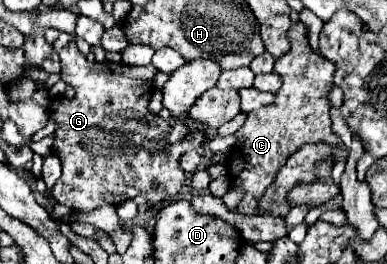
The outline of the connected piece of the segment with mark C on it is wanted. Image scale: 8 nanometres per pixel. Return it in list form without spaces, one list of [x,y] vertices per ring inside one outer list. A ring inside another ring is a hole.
[[[301,21],[293,25],[287,35],[291,49],[287,55],[275,61],[275,73],[281,75],[283,87],[275,93],[275,101],[271,105],[247,113],[243,127],[235,133],[237,143],[227,157],[227,169],[229,169],[227,175],[231,179],[231,189],[245,191],[241,203],[237,205],[237,211],[243,215],[263,215],[263,211],[259,209],[259,199],[263,197],[267,185],[273,183],[277,171],[285,165],[289,155],[299,151],[305,143],[327,143],[335,147],[343,145],[343,141],[331,131],[331,119],[329,119],[331,103],[327,101],[327,93],[333,87],[333,73],[335,73],[333,63],[311,51],[307,43],[307,29]],[[299,83],[301,83],[301,91],[299,91]]]

